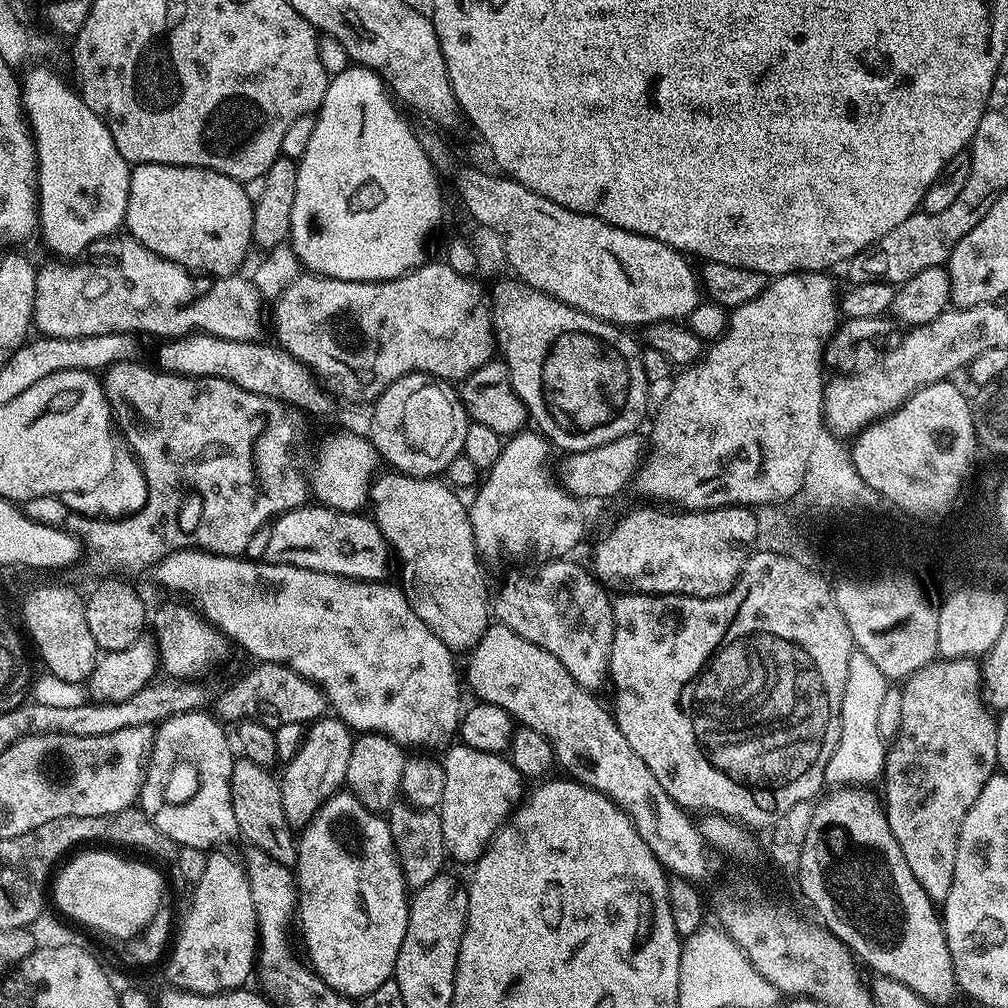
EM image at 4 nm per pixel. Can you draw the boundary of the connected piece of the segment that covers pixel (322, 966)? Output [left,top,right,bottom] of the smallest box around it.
[294,790,410,998]

